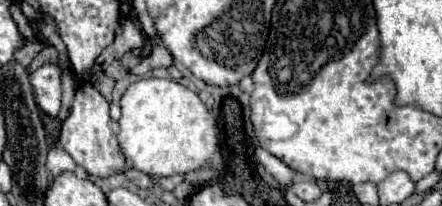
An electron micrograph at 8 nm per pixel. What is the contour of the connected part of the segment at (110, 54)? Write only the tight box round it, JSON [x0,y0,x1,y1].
[92,16,144,70]

